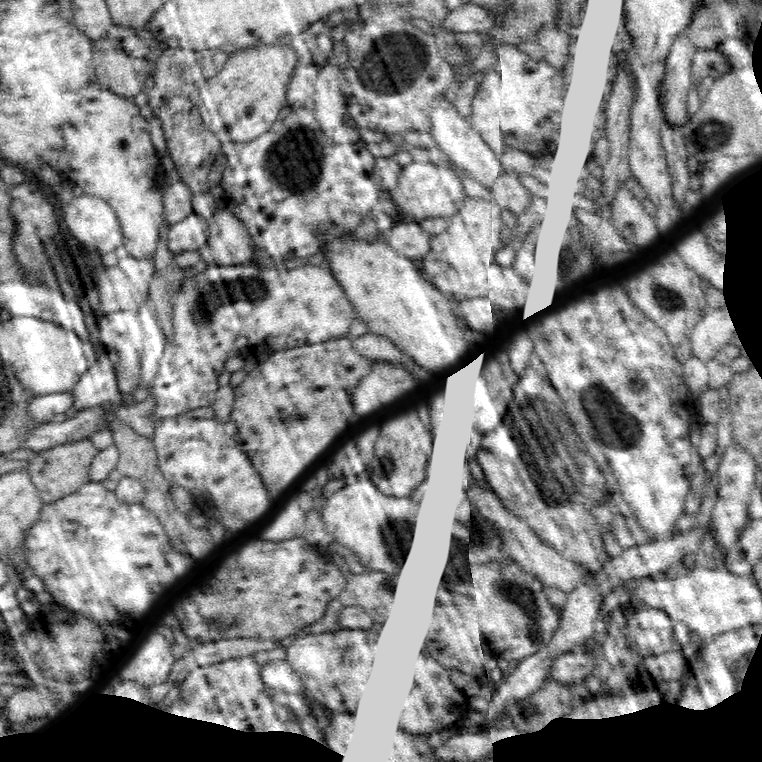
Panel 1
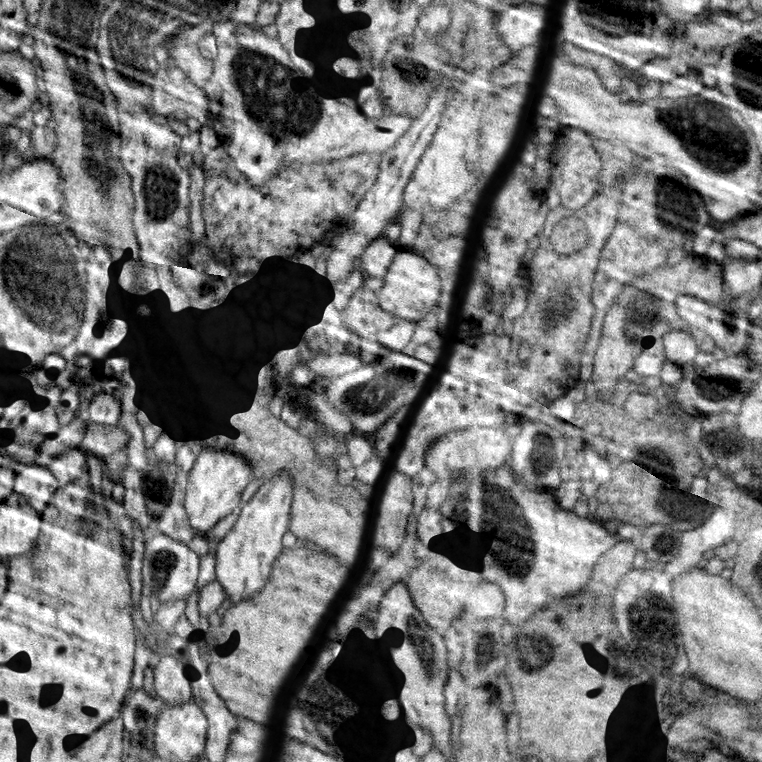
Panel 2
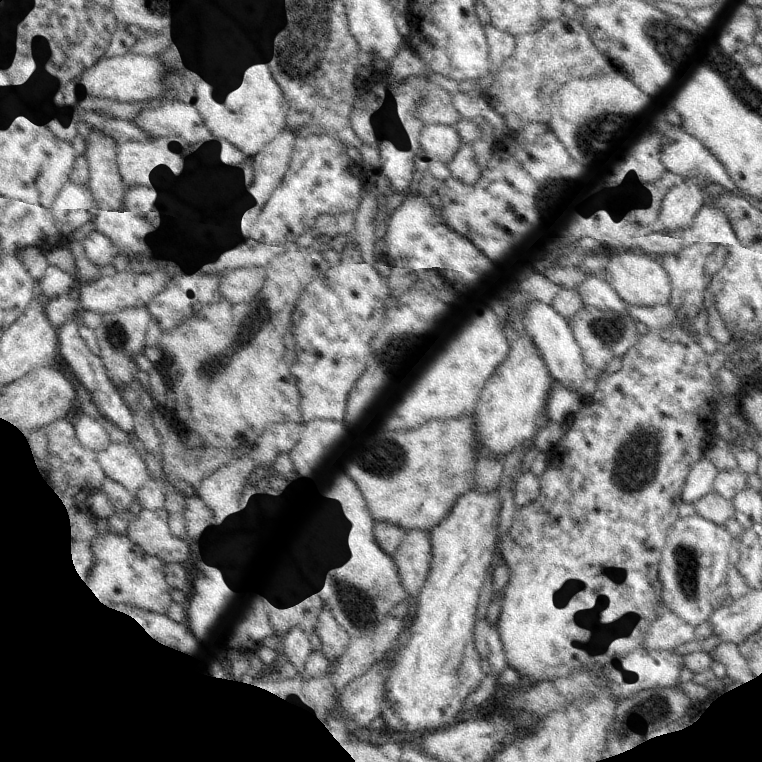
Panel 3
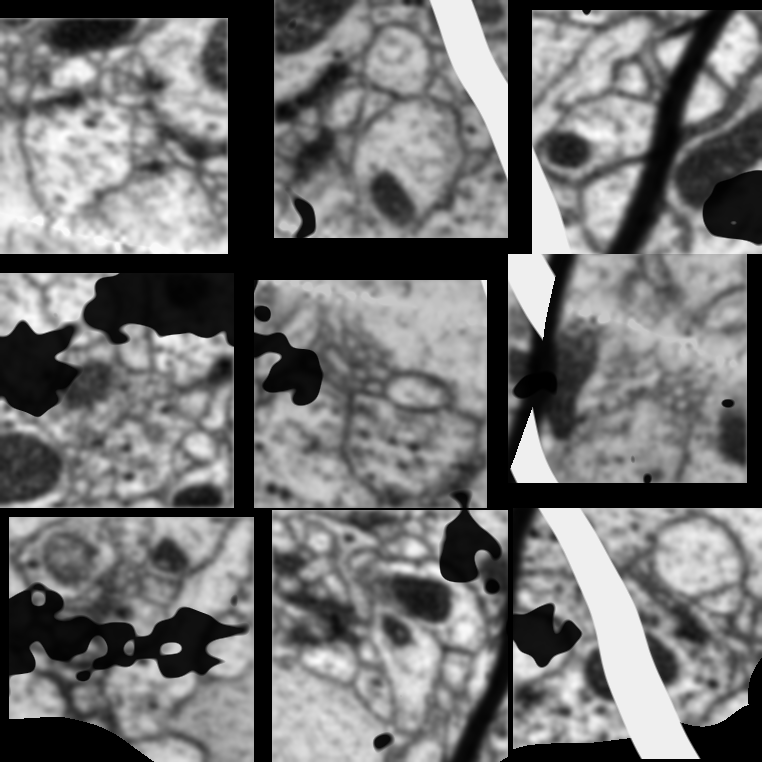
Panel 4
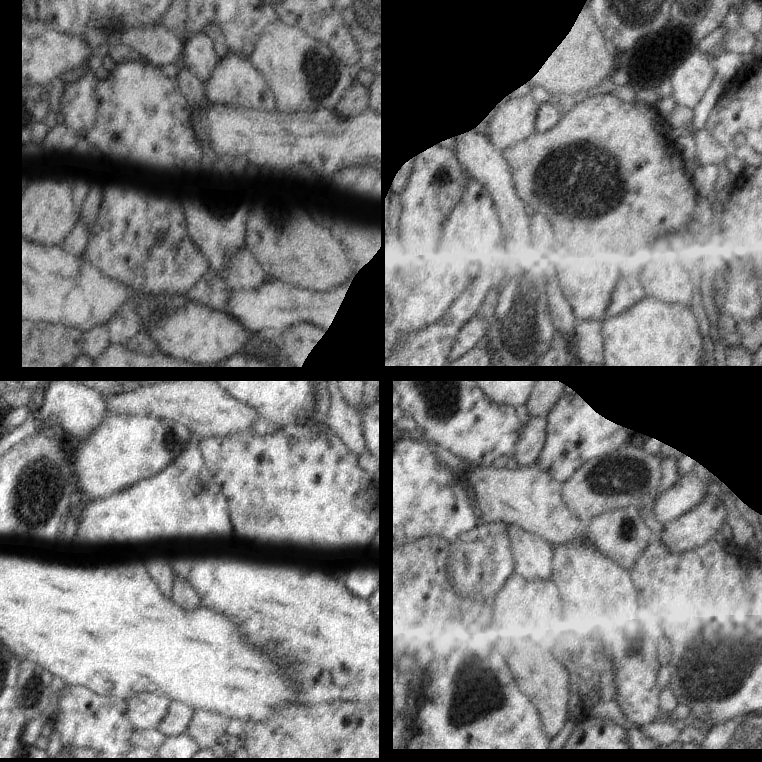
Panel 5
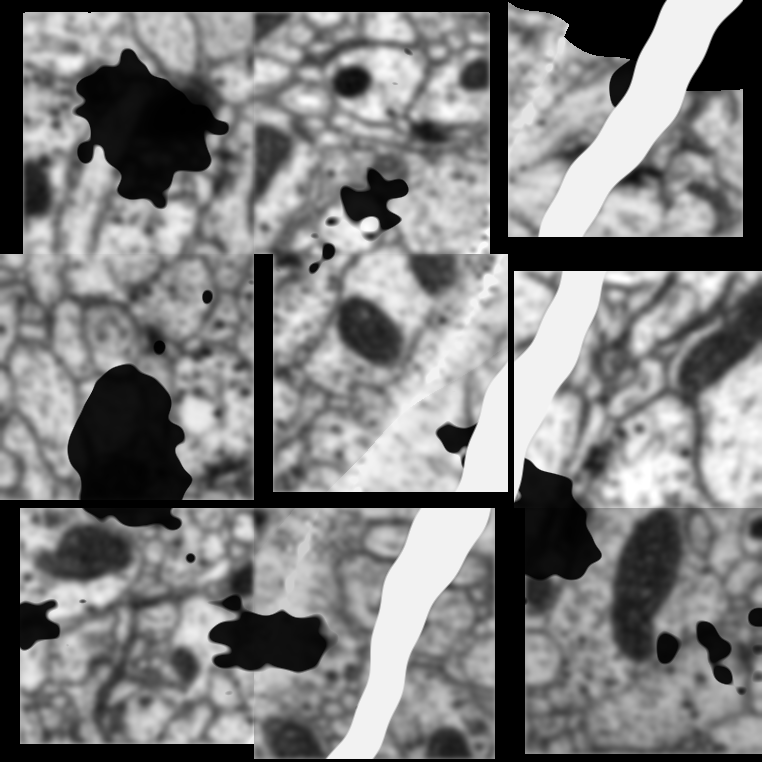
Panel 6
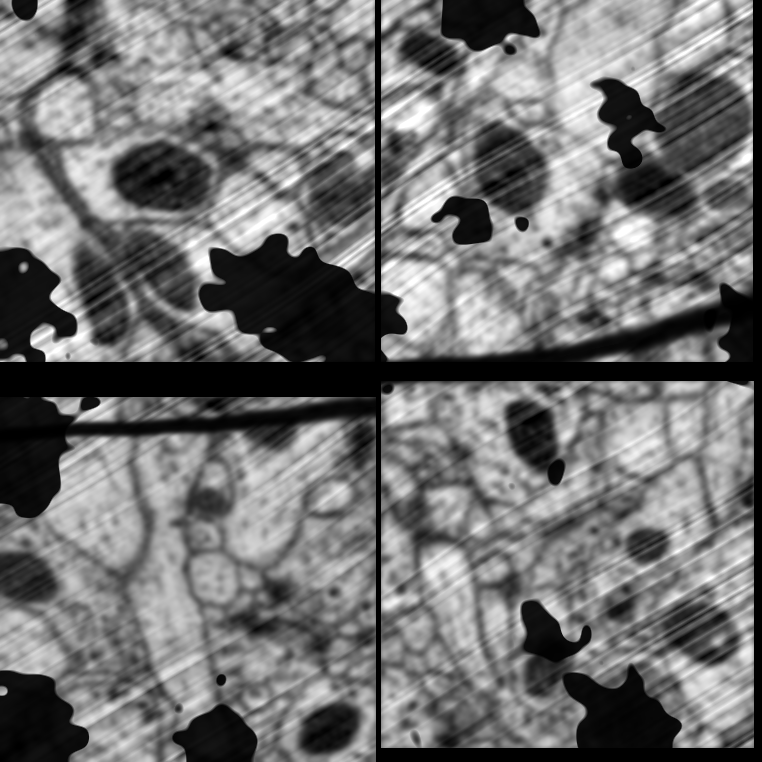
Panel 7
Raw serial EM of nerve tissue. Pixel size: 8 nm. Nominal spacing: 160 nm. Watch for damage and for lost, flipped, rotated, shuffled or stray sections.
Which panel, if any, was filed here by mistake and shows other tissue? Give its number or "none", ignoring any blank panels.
2

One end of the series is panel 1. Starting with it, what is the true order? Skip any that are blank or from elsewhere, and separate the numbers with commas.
1, 3, 6, 4, 5, 7

